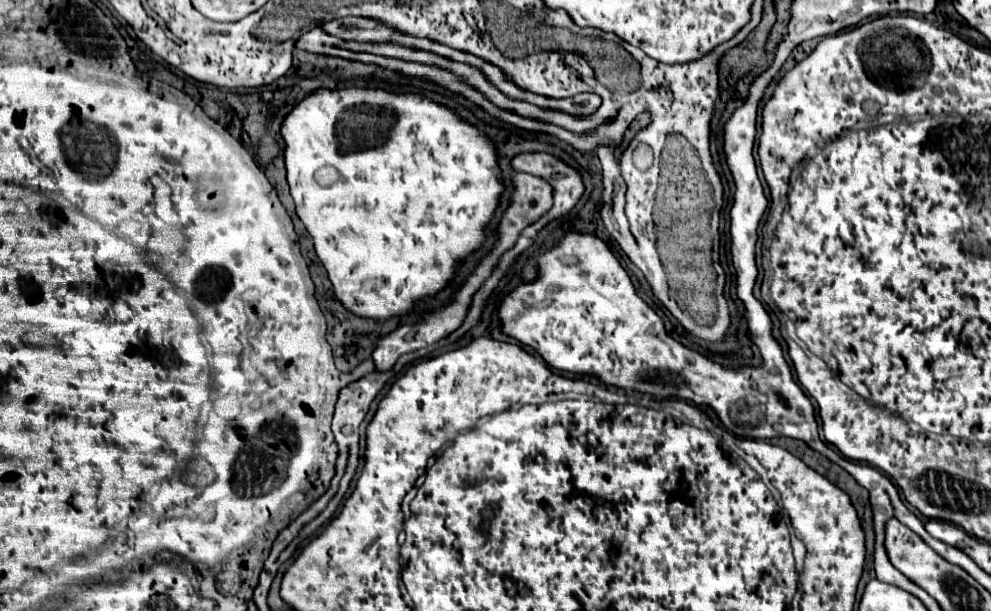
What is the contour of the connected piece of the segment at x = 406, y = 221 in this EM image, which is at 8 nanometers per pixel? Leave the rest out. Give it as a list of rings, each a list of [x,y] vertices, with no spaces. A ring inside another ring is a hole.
[[[346,86],[340,90],[318,88],[316,92],[308,94],[302,102],[298,102],[292,108],[292,112],[282,120],[280,134],[284,140],[286,178],[288,178],[290,194],[296,204],[296,214],[314,240],[314,248],[318,250],[316,254],[318,254],[320,262],[324,264],[324,268],[328,270],[335,297],[348,312],[352,312],[360,318],[374,320],[374,322],[390,320],[394,316],[406,316],[406,314],[414,312],[414,308],[424,298],[434,298],[438,292],[442,292],[456,278],[462,260],[472,256],[476,250],[480,250],[484,246],[484,242],[488,240],[486,228],[498,210],[500,196],[504,192],[504,184],[502,184],[502,180],[498,180],[500,174],[496,174],[496,160],[500,160],[500,156],[498,156],[496,148],[492,148],[492,140],[488,140],[488,136],[484,136],[484,130],[466,122],[452,108],[432,102],[420,94],[398,94],[398,92],[392,92],[386,88],[364,88],[364,86]],[[316,164],[336,166],[340,172],[340,180],[328,188],[320,188],[314,182]]]

